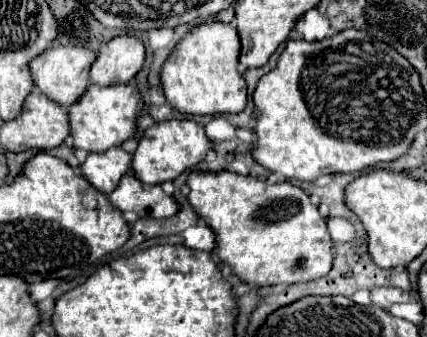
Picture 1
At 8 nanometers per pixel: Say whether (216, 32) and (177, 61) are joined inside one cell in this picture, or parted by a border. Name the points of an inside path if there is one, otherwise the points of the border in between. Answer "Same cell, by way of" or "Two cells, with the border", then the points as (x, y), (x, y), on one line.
Same cell, by way of (184, 54)

